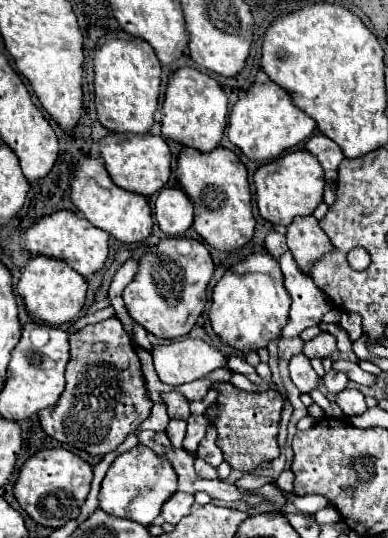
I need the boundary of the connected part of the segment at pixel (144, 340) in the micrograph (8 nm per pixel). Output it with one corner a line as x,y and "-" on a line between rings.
134,321
134,339
136,343
148,351
148,353
152,353
152,344
148,339
148,332
141,326
138,325

